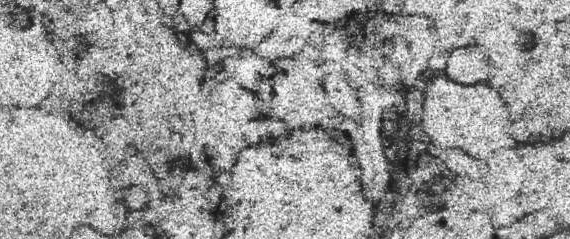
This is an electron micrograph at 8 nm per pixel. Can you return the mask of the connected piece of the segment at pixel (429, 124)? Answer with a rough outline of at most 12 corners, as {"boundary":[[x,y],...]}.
{"boundary":[[439,76],[421,122],[439,150],[495,150],[507,104],[489,84]]}

